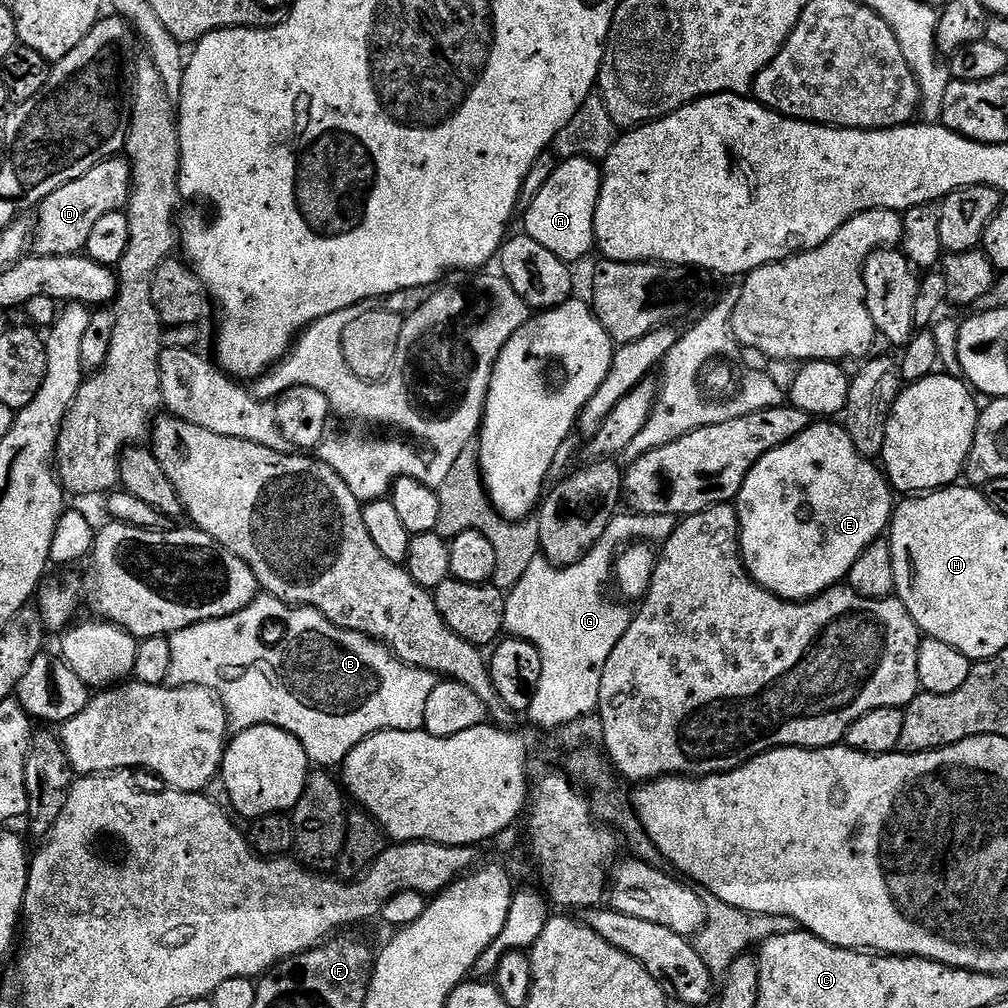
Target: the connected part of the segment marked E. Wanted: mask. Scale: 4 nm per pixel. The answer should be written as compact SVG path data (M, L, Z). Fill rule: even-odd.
M809 430L798 434L790 442L778 446L773 452L766 453L764 458L752 467L750 474L746 474L746 482L742 482L742 490L736 495L734 501L740 523L740 553L744 559L744 565L754 578L754 582L758 582L761 588L770 590L778 598L803 602L812 600L816 596L822 595L826 589L835 588L841 582L847 581L848 571L854 566L854 562L858 562L858 558L862 558L865 550L889 531L892 522L894 511L892 496L894 497L894 492L883 471L877 465L875 468L874 465L876 464L871 459L860 456L845 430L838 430L838 432Z

